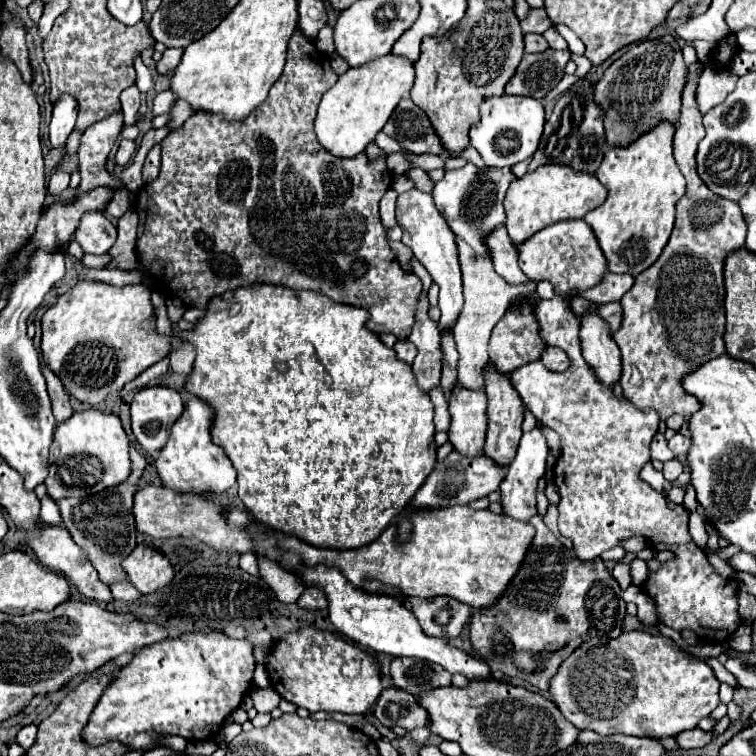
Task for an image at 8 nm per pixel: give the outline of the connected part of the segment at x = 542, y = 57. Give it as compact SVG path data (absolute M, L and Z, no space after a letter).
M545 50L539 54L525 54L517 72L507 82L507 94L531 96L543 100L563 78L565 64L569 62L569 50Z

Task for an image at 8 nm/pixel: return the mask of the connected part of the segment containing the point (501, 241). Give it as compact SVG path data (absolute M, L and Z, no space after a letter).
M505 226L495 228L491 236L487 236L487 250L491 252L491 260L495 264L495 272L503 276L509 284L523 284L529 278L521 272L517 264L517 248L509 238Z

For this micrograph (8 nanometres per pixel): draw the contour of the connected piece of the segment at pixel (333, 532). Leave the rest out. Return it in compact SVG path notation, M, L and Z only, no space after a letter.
M261 284L237 288L233 292L225 292L223 296L213 298L209 302L209 308L205 310L205 318L195 324L195 330L179 332L179 338L191 342L197 352L193 372L187 382L187 390L207 400L215 408L215 424L211 428L213 442L225 450L227 458L233 462L237 470L239 500L251 510L255 520L263 522L271 530L287 532L289 536L297 536L299 540L317 548L347 550L361 548L377 540L381 532L389 524L393 524L391 520L395 520L395 516L399 516L403 508L413 500L415 492L423 486L423 482L427 480L437 462L437 444L433 440L433 404L427 392L419 392L411 366L397 360L395 350L387 348L377 334L365 328L365 318L367 314L363 308L337 304L333 300L327 300L327 296L323 294L305 290L297 292L285 286Z

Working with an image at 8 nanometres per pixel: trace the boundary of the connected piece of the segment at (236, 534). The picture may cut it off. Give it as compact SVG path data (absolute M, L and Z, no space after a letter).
M145 486L135 492L135 528L141 534L151 538L199 538L201 542L209 544L215 550L237 550L237 552L253 552L253 536L255 532L249 530L231 530L223 520L223 512L217 504L209 504L199 494L181 494L169 490L165 486Z

